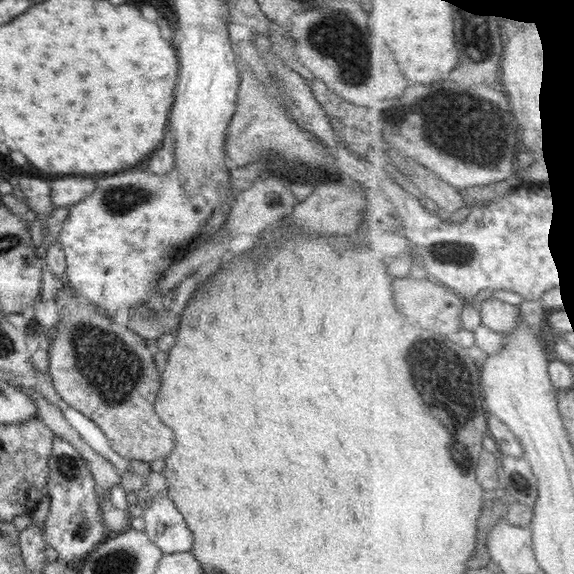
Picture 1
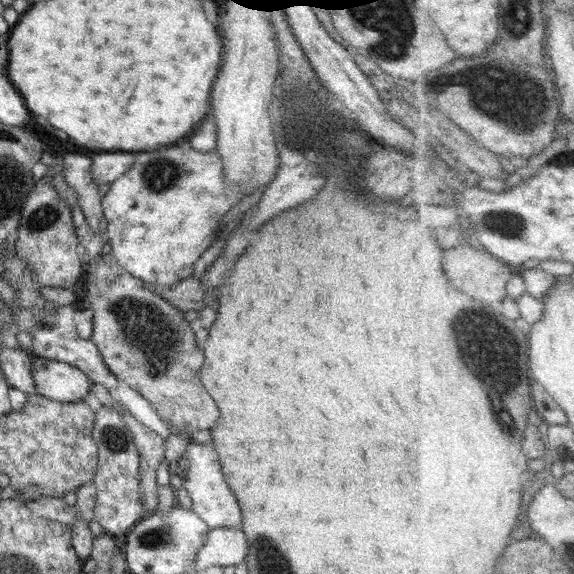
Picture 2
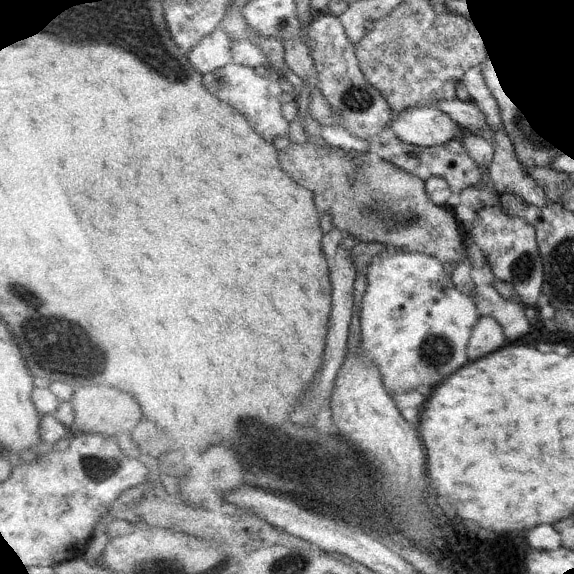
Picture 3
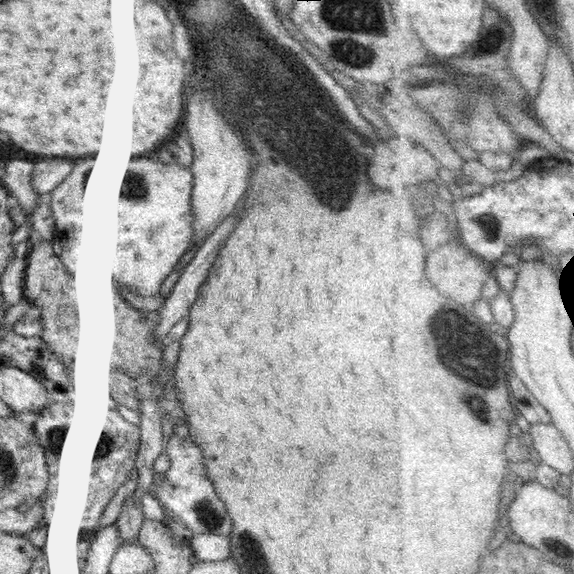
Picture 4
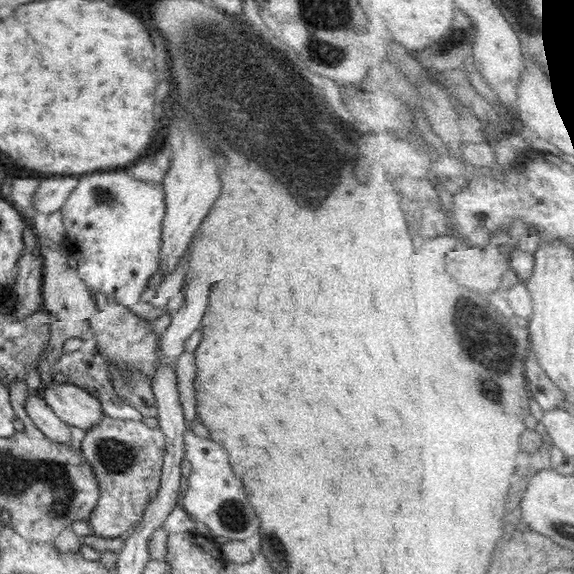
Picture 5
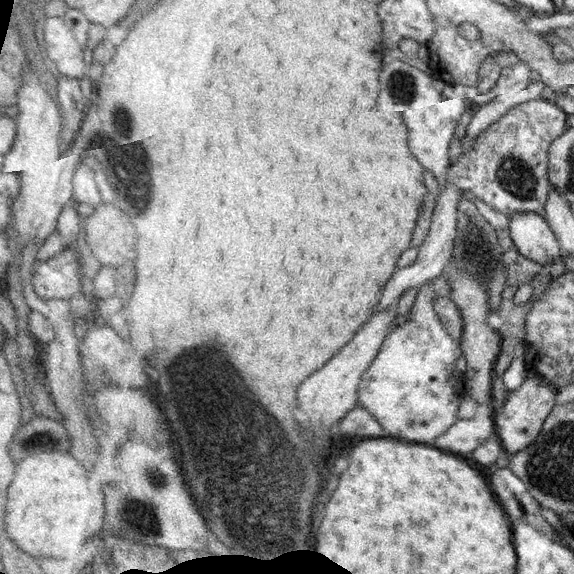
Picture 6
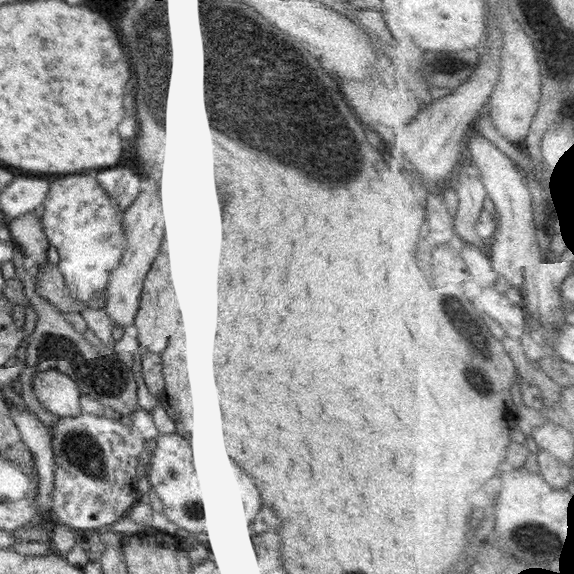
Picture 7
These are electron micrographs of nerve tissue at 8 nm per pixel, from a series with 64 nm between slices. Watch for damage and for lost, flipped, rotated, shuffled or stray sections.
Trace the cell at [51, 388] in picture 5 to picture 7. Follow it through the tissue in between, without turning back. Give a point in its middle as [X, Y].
[60, 395]

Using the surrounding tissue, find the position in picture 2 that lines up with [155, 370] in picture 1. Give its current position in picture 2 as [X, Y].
[202, 344]

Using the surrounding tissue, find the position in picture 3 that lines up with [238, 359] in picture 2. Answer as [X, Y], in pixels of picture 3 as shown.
[280, 225]

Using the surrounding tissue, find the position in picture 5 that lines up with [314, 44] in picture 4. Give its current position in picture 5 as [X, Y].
[293, 47]

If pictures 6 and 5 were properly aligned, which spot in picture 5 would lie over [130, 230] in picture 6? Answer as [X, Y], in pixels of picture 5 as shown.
[459, 274]

